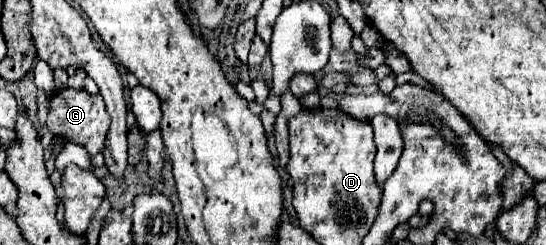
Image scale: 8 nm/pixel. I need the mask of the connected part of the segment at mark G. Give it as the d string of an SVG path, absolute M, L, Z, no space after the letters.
M75 88L59 90L59 96L55 96L55 102L51 104L51 112L47 120L47 128L53 134L63 134L69 142L85 146L91 156L97 152L103 152L109 126L111 126L111 118L107 114L103 98L99 94L93 96L93 94L87 94L85 90L75 90Z

